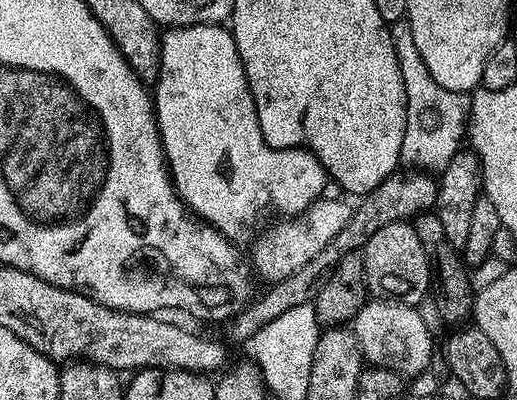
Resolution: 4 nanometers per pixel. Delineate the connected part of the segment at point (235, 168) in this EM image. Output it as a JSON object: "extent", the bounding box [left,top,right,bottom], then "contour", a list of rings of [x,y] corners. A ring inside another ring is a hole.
{"extent":[155,23,326,233],"contour":[[[215,23],[175,27],[161,36],[161,76],[155,84],[155,114],[161,130],[165,160],[186,208],[200,217],[210,228],[221,233],[234,233],[249,219],[249,183],[262,187],[275,206],[287,213],[306,211],[326,194],[325,166],[303,147],[273,149],[262,146],[249,159],[249,127],[251,131],[251,100],[249,82],[239,57],[239,49],[228,26]]]}

